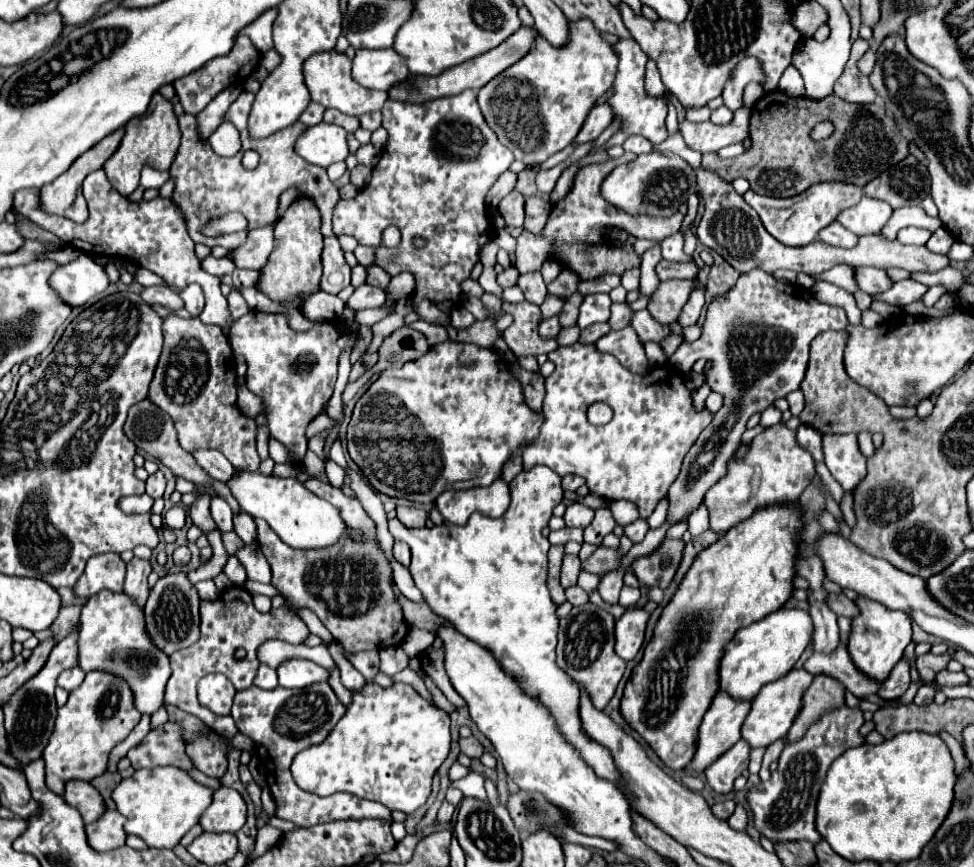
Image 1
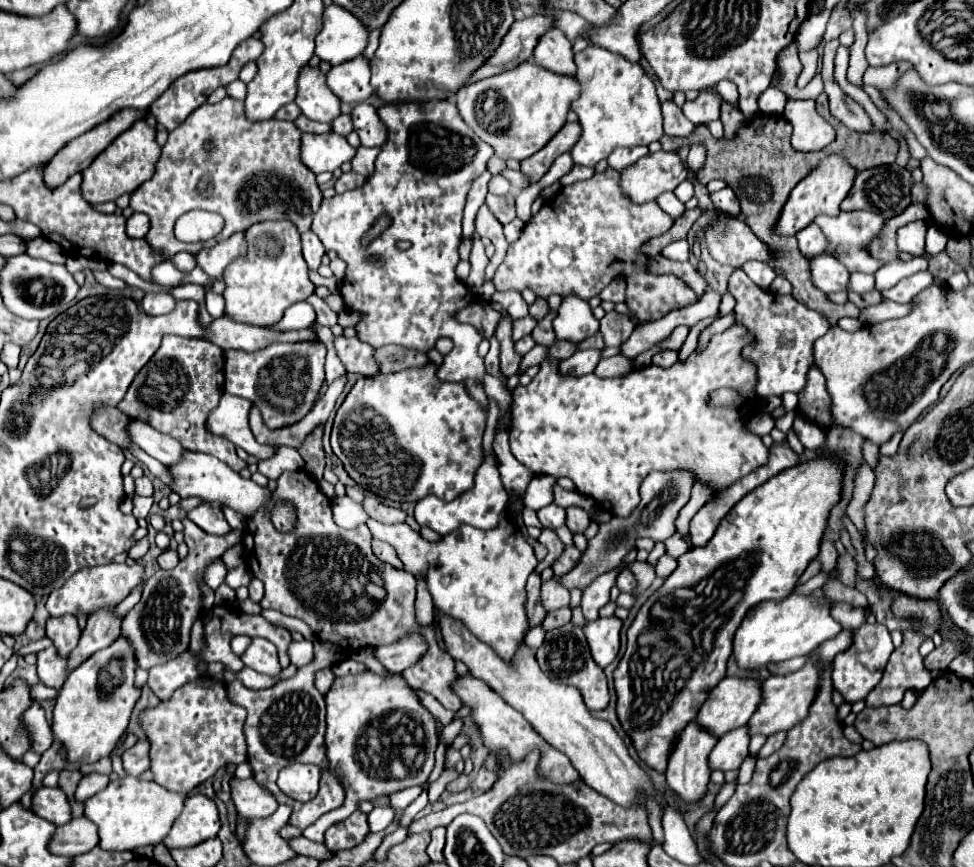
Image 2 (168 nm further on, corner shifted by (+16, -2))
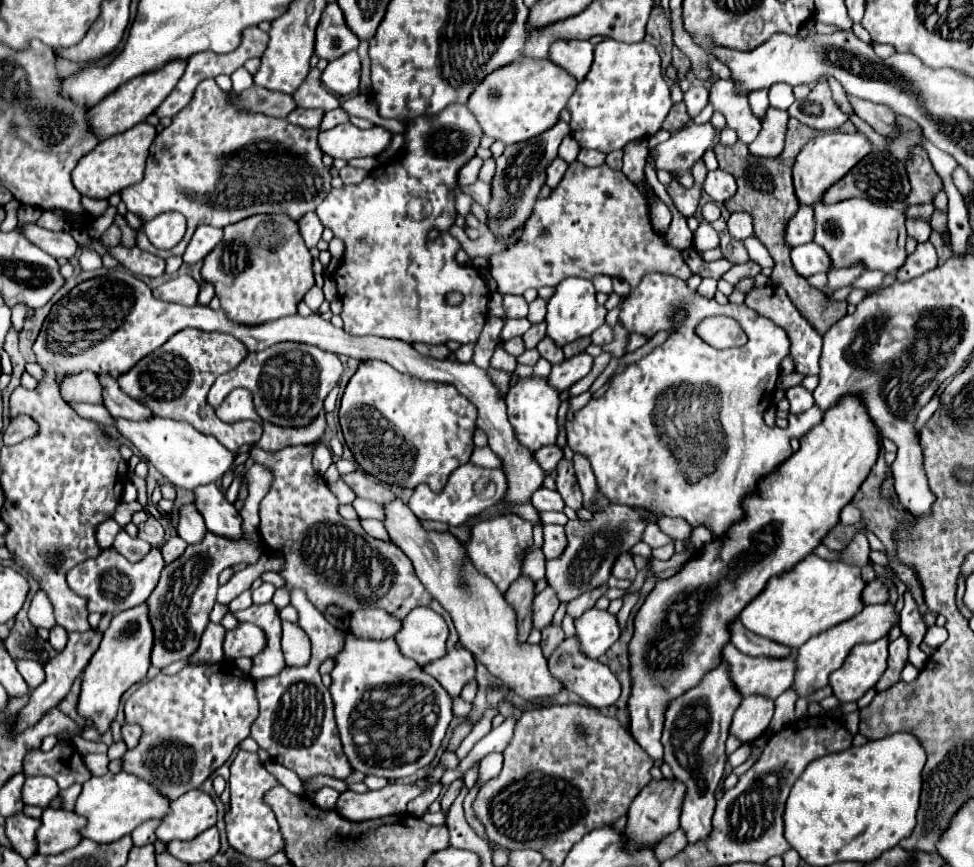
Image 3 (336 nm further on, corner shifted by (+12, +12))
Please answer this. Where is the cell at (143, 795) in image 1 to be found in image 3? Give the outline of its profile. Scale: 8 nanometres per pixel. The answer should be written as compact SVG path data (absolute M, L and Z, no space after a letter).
M108 772L106 776L100 778L94 776L92 780L84 782L74 808L78 816L86 818L86 826L80 828L80 836L100 844L110 844L120 840L122 836L130 834L136 826L140 826L144 820L150 818L160 820L164 814L168 814L168 810L170 802L164 796L160 796L156 788L152 788L148 782L136 776L130 776L128 772L118 772L118 774Z

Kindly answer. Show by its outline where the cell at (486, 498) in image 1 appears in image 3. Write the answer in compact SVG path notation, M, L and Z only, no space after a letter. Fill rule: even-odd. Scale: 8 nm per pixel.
M464 464L460 468L456 468L444 490L442 492L432 492L428 488L428 484L420 484L414 494L408 500L410 510L416 514L418 520L434 520L434 522L444 522L448 526L460 526L464 522L468 522L468 518L492 508L494 504L498 504L502 500L506 492L506 476L500 470L490 470L490 468L482 468L482 466L474 466L474 464ZM490 482L490 484L488 484ZM482 496L490 496L490 498L482 498Z

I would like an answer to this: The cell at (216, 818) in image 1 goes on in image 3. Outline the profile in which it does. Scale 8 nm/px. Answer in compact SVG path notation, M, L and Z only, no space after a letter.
M192 790L172 802L172 810L156 828L156 838L164 844L172 840L192 840L216 824L216 804L202 792Z

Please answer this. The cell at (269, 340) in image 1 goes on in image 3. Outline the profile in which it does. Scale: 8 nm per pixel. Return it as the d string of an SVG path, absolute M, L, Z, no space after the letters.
M274 344L264 352L250 352L232 372L222 374L210 388L208 402L218 408L224 398L236 390L246 388L252 392L256 414L262 422L282 428L308 426L324 408L324 400L342 376L342 362L336 354L312 348L310 344Z

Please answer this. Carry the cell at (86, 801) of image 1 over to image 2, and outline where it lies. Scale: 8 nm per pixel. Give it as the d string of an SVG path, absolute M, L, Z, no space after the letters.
M40 788L36 792L36 798L32 798L32 808L36 810L36 814L42 814L42 818L54 822L56 826L72 820L68 796L60 788Z

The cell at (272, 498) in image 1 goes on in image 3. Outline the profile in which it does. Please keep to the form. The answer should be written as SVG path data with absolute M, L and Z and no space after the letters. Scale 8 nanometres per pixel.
M150 416L144 420L126 420L114 418L114 428L120 432L122 438L132 442L140 454L158 470L162 472L176 488L194 490L198 484L216 482L222 478L226 470L232 468L234 454L226 450L214 436L202 434L186 422Z

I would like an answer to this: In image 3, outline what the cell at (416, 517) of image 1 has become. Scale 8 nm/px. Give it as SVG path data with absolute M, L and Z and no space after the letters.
M358 468L358 470L350 472L350 474L344 474L340 478L354 490L356 496L374 500L378 504L386 504L388 500L392 500L396 496L392 490L384 488L382 484L378 484L378 480L374 476L368 476L362 468Z

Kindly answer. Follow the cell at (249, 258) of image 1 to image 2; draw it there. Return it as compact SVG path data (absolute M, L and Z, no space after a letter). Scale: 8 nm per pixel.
M236 232L232 238L218 242L214 248L204 248L196 254L198 266L208 272L212 278L220 278L228 264L236 258L246 258L248 242L246 242L246 232Z

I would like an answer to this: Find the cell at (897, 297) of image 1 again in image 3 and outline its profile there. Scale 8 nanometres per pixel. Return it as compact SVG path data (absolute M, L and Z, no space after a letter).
M922 242L918 244L916 252L906 260L906 264L898 270L898 280L900 282L906 282L906 280L912 280L916 276L920 276L922 272L928 272L936 268L936 250L932 246L932 242Z

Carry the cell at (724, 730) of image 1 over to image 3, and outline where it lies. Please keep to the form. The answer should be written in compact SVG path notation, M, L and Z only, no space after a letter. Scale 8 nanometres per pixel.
M726 644L722 658L730 664L730 676L742 696L760 694L776 700L794 684L796 662L788 658L766 658L740 654L732 644Z

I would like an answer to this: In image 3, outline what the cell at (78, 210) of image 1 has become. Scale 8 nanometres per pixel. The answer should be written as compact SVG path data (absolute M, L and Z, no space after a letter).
M172 60L170 64L164 64L164 68L136 76L136 80L128 80L126 84L116 88L116 92L108 94L104 100L100 100L100 104L90 108L92 112L88 112L88 122L94 134L102 140L118 132L124 132L138 122L144 122L162 104L162 100L174 90L174 86L184 74L184 68L186 68L186 60Z

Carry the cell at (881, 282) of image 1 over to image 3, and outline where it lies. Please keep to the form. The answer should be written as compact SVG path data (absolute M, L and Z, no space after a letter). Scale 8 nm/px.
M814 242L792 248L790 260L792 260L792 268L804 278L816 272L828 272L828 254Z

